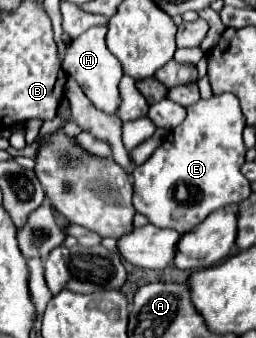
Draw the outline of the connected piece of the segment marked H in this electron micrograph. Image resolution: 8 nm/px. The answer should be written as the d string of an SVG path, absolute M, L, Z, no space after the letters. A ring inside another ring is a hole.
M95 26L89 28L87 32L83 32L81 36L77 36L71 46L65 50L65 60L63 60L63 68L65 72L75 78L79 82L79 86L83 88L83 92L87 94L87 98L103 112L107 114L115 114L117 112L117 104L119 104L119 80L123 78L123 69L121 63L107 48L105 44L105 26Z

